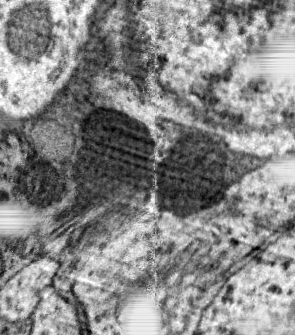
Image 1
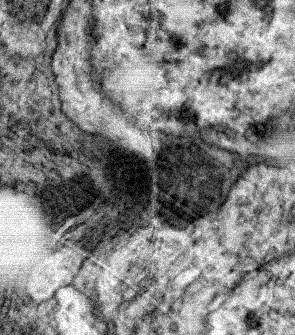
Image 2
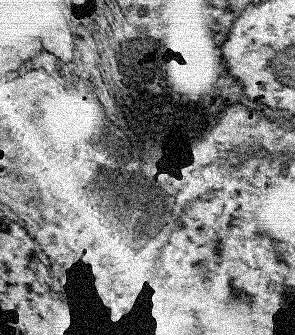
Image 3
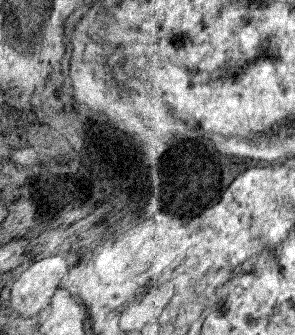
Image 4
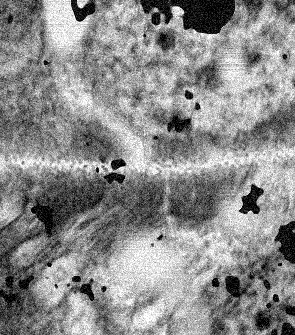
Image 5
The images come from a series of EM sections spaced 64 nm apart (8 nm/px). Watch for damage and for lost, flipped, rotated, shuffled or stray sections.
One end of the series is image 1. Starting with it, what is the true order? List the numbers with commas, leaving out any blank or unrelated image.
1, 3, 4, 5, 2

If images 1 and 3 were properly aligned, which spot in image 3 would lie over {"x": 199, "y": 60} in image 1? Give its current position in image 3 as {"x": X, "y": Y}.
{"x": 240, "y": 231}

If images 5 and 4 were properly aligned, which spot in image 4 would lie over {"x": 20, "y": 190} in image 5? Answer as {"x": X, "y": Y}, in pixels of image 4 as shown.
{"x": 9, "y": 191}

